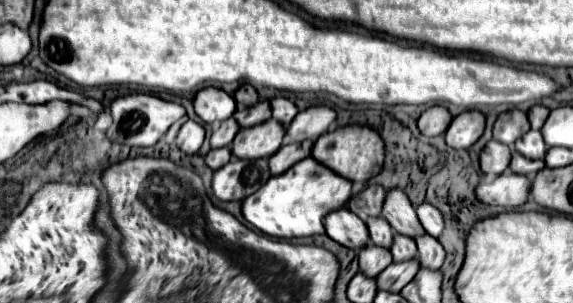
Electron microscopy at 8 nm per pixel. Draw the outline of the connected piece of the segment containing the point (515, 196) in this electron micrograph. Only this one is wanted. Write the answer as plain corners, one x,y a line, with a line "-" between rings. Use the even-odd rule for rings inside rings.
502,172
490,182
480,182
480,186
476,188
476,198
488,206
502,206
514,210
528,200
528,188
530,178

